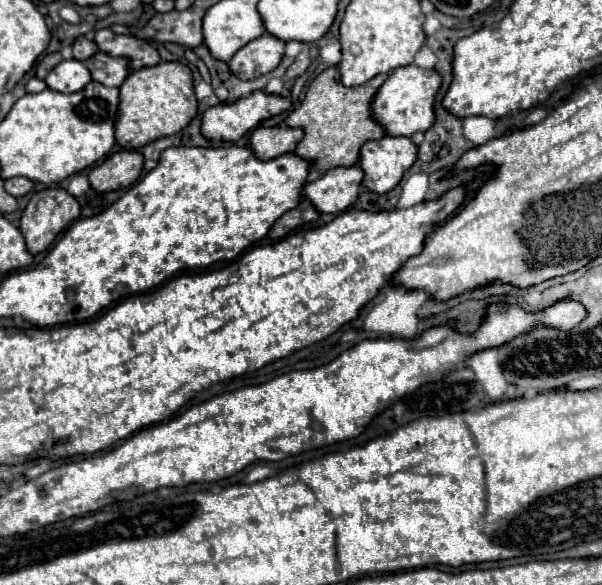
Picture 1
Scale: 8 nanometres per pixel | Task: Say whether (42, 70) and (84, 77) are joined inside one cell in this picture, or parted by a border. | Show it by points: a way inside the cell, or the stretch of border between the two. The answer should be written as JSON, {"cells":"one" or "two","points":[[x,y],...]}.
{"cells":"two","points":[[45,81],[45,78],[47,78],[49,72],[52,72],[53,68],[56,68],[57,64],[60,64],[65,59],[65,57]]}

